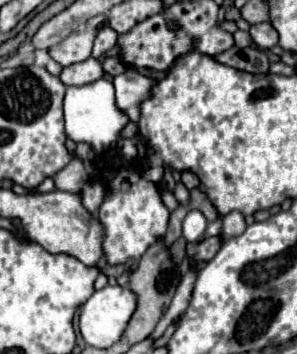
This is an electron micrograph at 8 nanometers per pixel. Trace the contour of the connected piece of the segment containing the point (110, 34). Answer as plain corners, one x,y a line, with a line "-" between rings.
111,27
99,31
95,37
95,45
93,45
93,57
101,61
105,57
105,53
117,45
117,37
119,35

